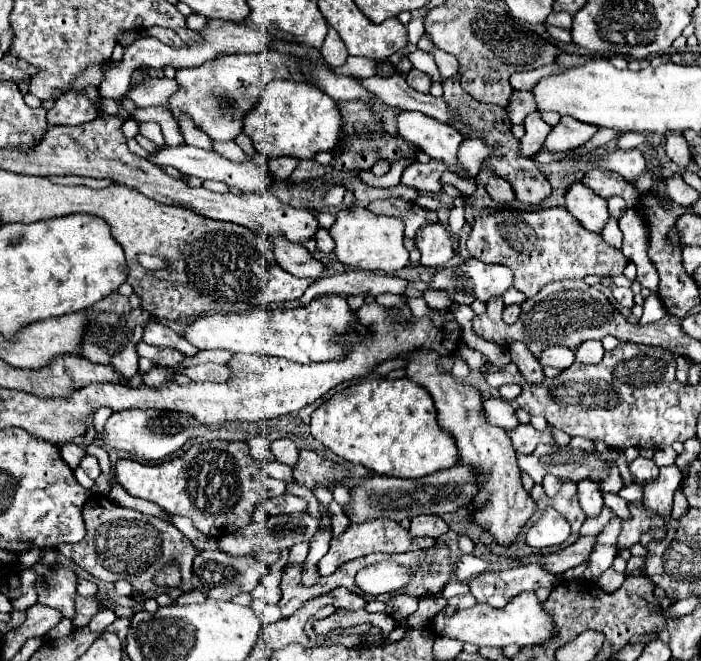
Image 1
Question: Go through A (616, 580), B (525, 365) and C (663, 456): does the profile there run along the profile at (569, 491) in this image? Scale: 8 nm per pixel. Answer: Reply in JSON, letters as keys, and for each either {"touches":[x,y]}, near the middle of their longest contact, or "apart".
{"A":"apart","B":"apart","C":"apart"}

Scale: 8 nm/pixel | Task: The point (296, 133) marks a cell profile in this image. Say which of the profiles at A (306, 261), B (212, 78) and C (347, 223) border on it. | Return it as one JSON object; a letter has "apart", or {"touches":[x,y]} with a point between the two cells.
{"A":"apart","B":{"touches":[263,91]},"C":"apart"}

